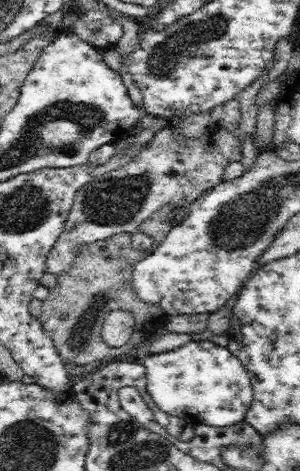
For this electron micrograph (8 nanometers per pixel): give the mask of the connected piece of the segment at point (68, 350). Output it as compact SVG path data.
M167 207L155 211L138 228L153 239L151 248L140 252L131 247L130 234L121 232L110 238L82 245L74 264L69 271L58 275L58 282L49 289L48 296L42 301L42 311L38 319L43 330L51 338L57 353L66 367L71 365L89 365L93 361L109 360L109 355L119 355L113 347L107 345L101 335L101 325L108 313L116 309L131 312L135 329L143 329L147 324L147 334L151 333L157 317L163 317L164 311L159 304L151 304L139 299L133 288L133 269L141 259L151 255L157 249L169 230L173 227L166 215Z

